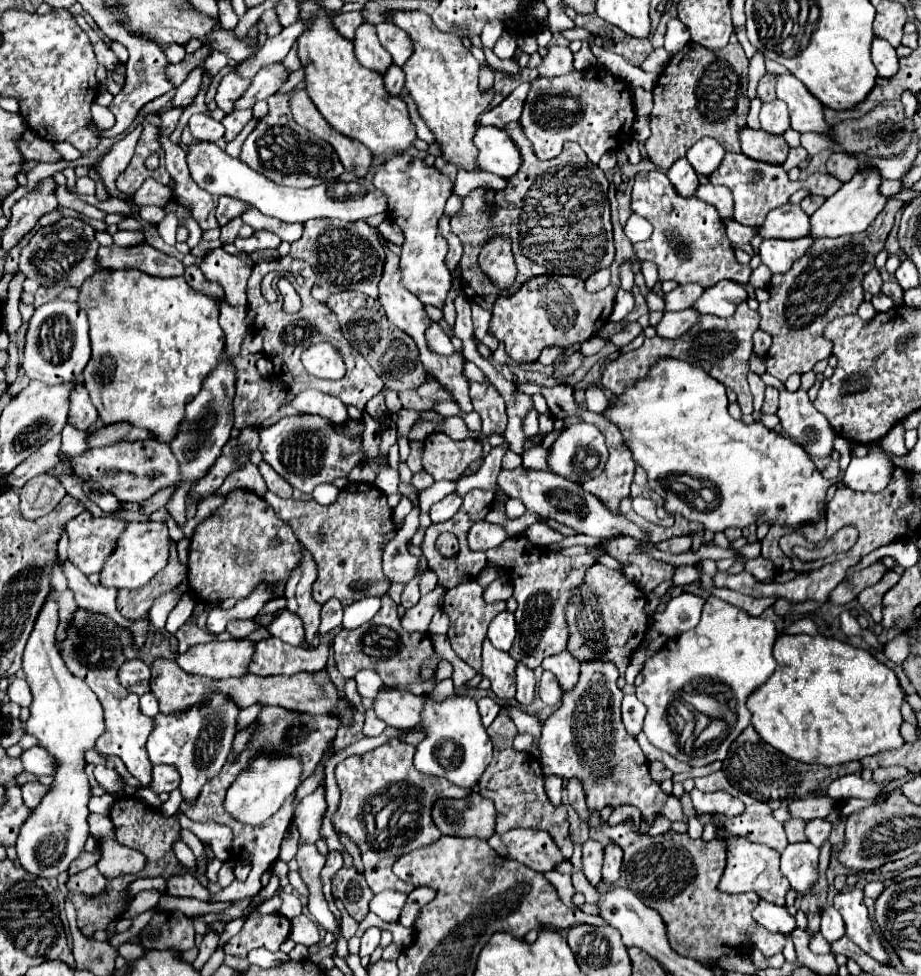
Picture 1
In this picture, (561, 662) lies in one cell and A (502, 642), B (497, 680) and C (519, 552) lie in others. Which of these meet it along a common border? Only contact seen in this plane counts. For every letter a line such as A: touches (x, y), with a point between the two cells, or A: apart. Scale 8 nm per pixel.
A: apart
B: apart
C: touches (552, 655)

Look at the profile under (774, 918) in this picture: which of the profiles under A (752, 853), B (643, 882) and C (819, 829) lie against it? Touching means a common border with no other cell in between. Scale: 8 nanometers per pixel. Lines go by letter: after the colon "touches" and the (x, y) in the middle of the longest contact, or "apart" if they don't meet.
A: touches (772, 902)
B: touches (753, 911)
C: apart

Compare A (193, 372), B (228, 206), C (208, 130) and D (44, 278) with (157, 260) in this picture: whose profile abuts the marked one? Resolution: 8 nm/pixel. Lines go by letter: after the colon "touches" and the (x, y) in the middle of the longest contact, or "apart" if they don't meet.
A: touches (141, 271)
B: apart
C: apart
D: touches (97, 259)

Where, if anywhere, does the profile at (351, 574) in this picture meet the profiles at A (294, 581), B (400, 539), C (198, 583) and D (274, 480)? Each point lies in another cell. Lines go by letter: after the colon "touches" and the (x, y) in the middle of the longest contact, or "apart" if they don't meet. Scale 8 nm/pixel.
A: touches (316, 574)
B: touches (382, 569)
C: touches (282, 520)
D: touches (278, 495)

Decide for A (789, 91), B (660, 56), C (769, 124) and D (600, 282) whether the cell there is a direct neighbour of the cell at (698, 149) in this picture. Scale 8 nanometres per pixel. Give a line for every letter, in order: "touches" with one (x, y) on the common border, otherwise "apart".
A: apart
B: apart
C: apart
D: apart

